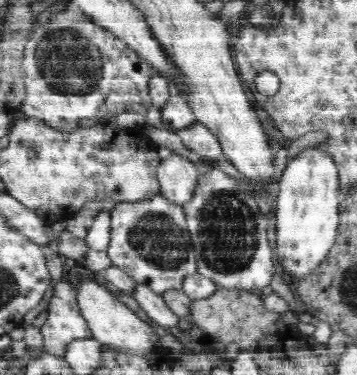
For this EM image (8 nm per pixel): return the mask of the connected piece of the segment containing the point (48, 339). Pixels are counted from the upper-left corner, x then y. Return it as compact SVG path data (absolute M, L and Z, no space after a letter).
M62 278L54 284L53 297L47 310L49 317L40 327L47 354L63 358L69 344L75 340L93 338L78 306L77 288L70 279Z

